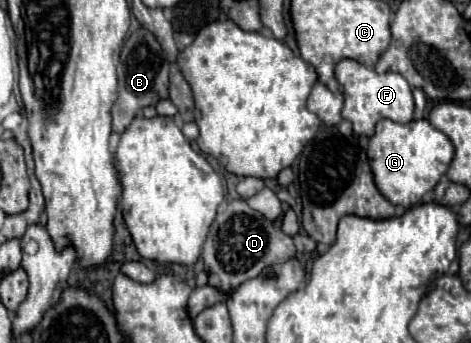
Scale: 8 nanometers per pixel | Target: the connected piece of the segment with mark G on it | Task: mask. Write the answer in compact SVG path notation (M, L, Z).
M381 119L377 123L375 135L369 141L367 157L373 171L377 189L393 205L403 205L407 209L419 205L423 197L437 185L441 175L449 169L453 159L453 145L445 133L435 129L427 119L395 123Z

